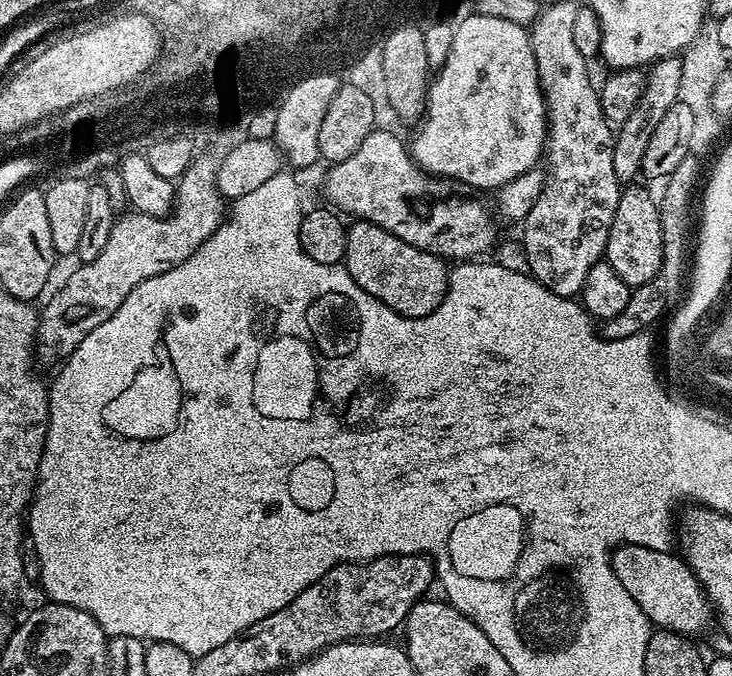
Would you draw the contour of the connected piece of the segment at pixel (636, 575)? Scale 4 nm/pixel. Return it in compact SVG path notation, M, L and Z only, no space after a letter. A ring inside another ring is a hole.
M622 544L612 549L612 569L622 582L628 598L646 614L648 623L665 632L680 632L695 637L708 623L713 623L712 601L690 566L675 551L650 550L637 544Z

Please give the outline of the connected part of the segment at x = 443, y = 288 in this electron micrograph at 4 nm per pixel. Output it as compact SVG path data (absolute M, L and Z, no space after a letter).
M353 219L347 230L346 254L342 261L344 269L362 290L366 290L366 294L370 294L370 298L390 306L390 310L400 316L410 318L422 318L438 310L448 293L450 271L441 256L418 250L418 246L394 238L390 230L382 230L382 226L374 226L369 220Z

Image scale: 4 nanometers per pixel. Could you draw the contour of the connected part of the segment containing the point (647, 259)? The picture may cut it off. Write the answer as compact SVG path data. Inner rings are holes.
M632 182L621 191L618 210L614 210L614 222L604 251L606 263L614 266L618 278L635 290L650 282L660 272L664 261L664 235L660 221L660 206L655 195L651 196L640 182Z

